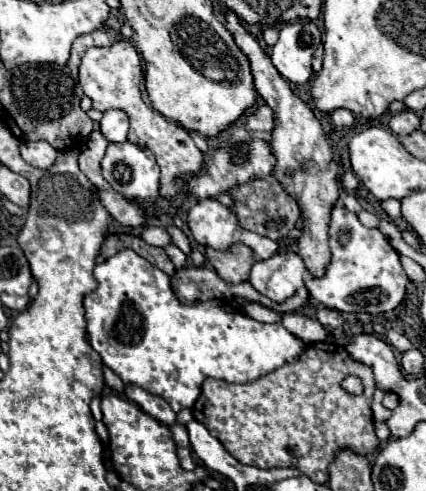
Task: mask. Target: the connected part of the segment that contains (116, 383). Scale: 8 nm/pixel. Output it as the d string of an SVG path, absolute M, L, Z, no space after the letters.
M103 365L102 367L104 381L115 391L123 393L125 390L125 384L122 380L107 366Z

